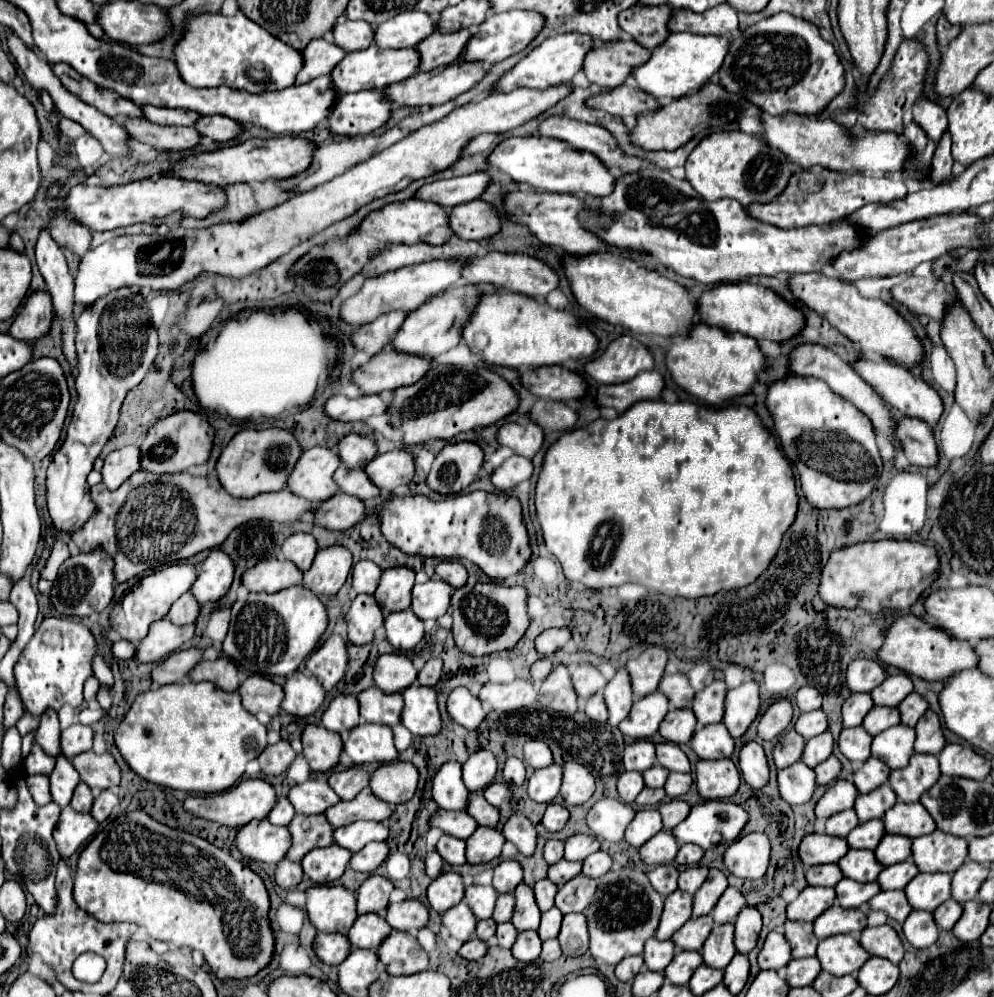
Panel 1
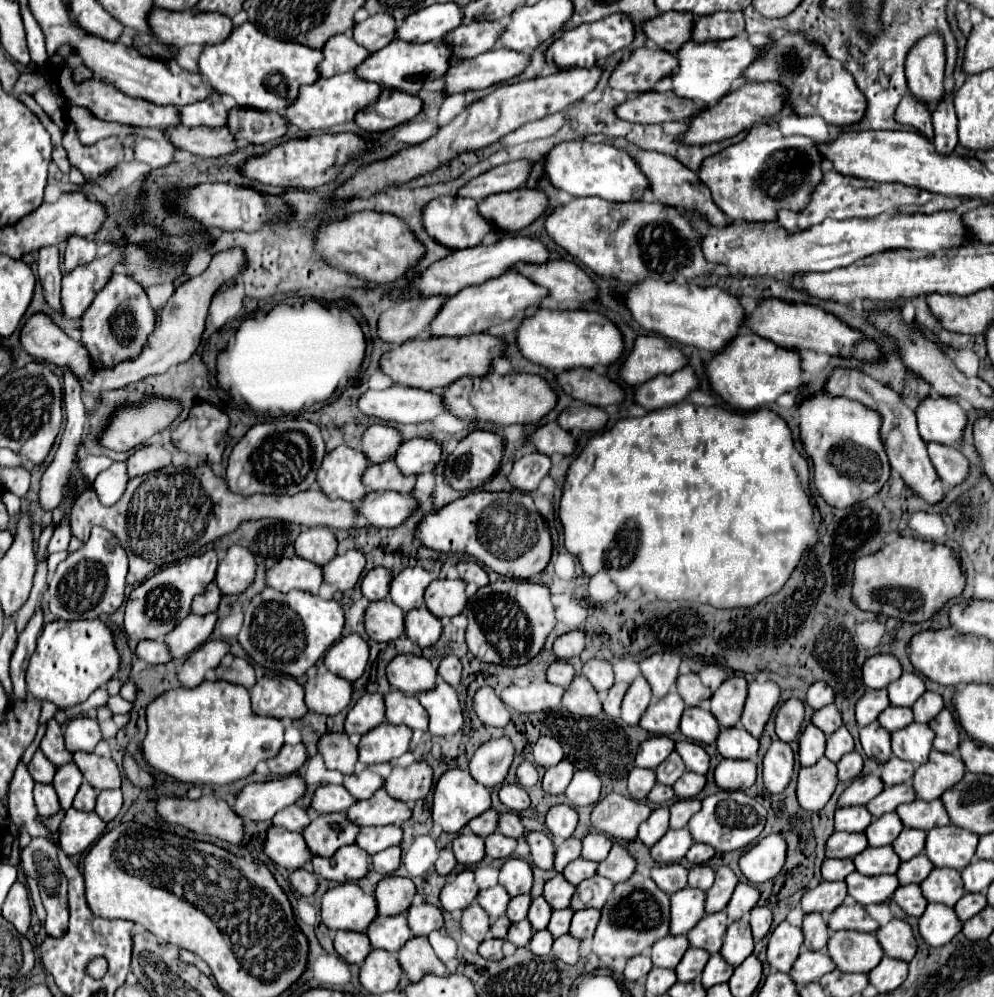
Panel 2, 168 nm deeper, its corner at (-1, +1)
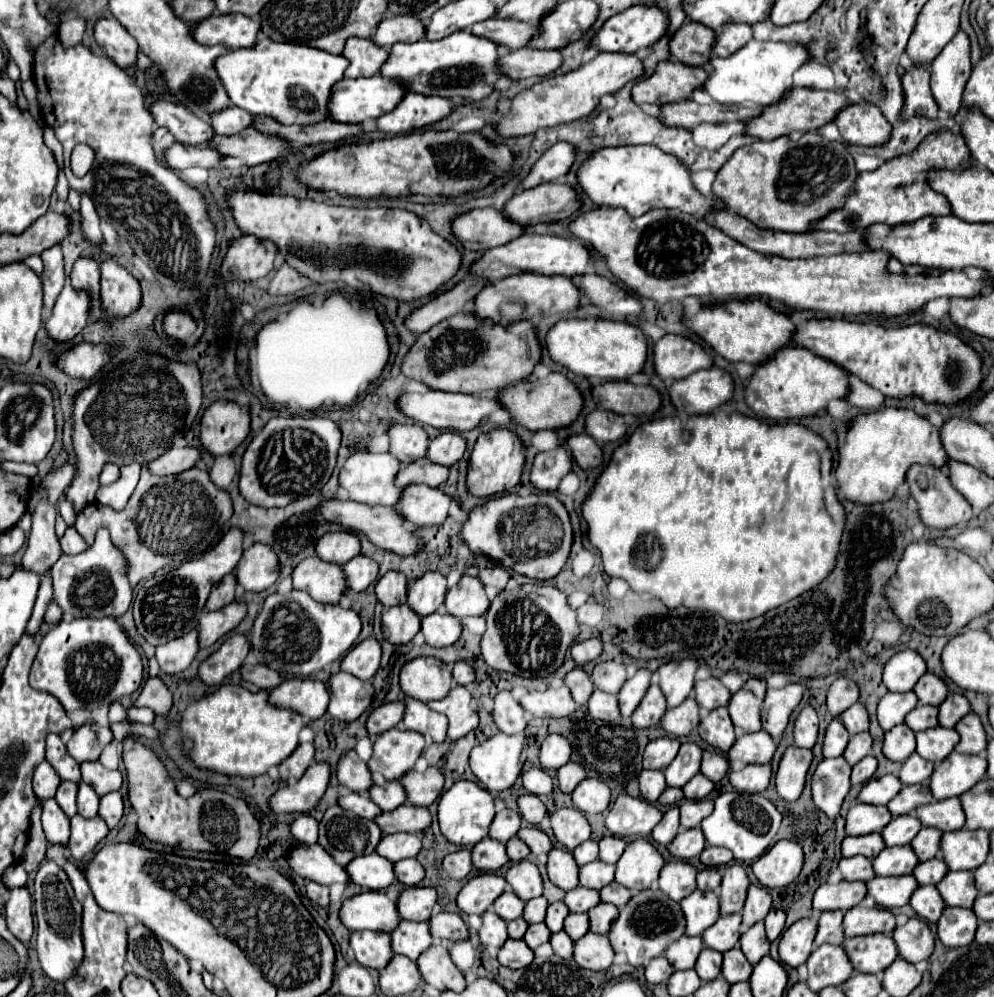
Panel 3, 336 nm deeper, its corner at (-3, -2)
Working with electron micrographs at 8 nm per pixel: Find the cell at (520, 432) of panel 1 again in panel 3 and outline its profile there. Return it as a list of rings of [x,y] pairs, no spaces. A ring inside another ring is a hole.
[[[575,433],[565,439],[565,447],[571,451],[573,461],[579,467],[595,467],[601,463],[601,447],[587,435],[587,433]]]

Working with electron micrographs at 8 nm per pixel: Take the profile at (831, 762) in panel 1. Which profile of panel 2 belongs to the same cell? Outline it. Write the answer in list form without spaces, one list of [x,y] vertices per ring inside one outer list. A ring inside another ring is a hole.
[[[859,752],[845,754],[845,756],[839,760],[837,768],[839,768],[839,780],[841,780],[841,782],[851,782],[851,780],[855,780],[855,778],[861,774],[861,770],[863,770],[863,756],[861,756]]]

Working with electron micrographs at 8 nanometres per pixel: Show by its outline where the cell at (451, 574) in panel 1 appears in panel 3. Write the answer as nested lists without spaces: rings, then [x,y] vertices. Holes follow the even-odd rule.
[[[495,565],[495,567],[483,567],[483,569],[479,569],[477,577],[481,579],[487,597],[493,599],[493,597],[497,597],[505,589],[505,585],[507,585],[507,581],[509,581],[511,575],[503,567]]]

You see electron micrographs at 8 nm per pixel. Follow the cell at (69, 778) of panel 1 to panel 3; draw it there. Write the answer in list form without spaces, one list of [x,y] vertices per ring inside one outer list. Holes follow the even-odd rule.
[[[61,781],[57,793],[55,793],[55,799],[59,803],[59,807],[65,811],[67,817],[73,817],[77,813],[77,807],[75,807],[75,797],[77,797],[77,789],[79,789],[79,783],[73,783],[73,781]]]

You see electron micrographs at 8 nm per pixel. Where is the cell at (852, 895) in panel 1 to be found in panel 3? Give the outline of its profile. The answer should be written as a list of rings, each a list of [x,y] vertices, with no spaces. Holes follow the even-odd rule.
[[[907,875],[907,877],[873,877],[865,885],[867,885],[867,895],[871,895],[875,899],[875,903],[883,909],[907,905],[913,889],[917,889],[917,881],[913,875]]]

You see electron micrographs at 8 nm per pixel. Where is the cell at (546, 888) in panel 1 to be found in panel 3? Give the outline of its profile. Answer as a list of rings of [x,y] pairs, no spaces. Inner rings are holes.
[[[575,887],[565,893],[563,903],[569,907],[571,913],[587,913],[587,909],[591,909],[593,905],[599,903],[599,891]]]

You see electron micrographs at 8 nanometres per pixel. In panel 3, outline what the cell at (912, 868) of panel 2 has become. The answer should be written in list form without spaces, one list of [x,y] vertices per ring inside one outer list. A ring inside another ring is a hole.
[[[939,857],[923,861],[913,869],[913,875],[919,881],[919,885],[937,885],[945,873],[947,873],[947,865],[943,865]]]

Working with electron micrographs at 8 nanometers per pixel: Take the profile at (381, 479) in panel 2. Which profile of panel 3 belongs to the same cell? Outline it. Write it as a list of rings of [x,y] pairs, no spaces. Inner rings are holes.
[[[425,457],[419,461],[413,461],[409,465],[403,465],[399,473],[395,475],[395,485],[397,487],[407,487],[407,485],[429,485],[429,487],[439,487],[447,479],[449,469],[439,467]]]

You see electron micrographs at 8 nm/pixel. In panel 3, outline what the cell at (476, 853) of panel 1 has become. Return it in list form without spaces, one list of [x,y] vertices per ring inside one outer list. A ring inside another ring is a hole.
[[[511,837],[511,841],[507,841],[505,847],[507,847],[507,857],[509,857],[509,861],[523,861],[523,859],[529,855],[527,845],[525,845],[519,837]]]

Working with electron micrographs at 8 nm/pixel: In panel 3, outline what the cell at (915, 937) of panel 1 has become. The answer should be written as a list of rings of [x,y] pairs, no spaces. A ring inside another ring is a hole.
[[[945,907],[937,921],[937,937],[945,947],[959,947],[973,941],[977,917],[971,909]]]

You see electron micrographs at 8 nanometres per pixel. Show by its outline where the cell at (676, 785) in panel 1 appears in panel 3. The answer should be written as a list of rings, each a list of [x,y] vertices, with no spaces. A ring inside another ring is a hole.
[[[697,773],[687,785],[683,785],[685,799],[705,799],[715,789],[715,783],[701,773]]]

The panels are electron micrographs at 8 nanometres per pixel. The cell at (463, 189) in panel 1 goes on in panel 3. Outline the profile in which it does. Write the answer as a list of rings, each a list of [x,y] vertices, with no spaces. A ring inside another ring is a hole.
[[[565,141],[555,143],[551,149],[547,149],[537,159],[537,163],[531,167],[529,175],[521,181],[519,191],[537,187],[537,185],[547,183],[547,181],[561,179],[569,171],[573,159],[575,159],[575,149],[569,143],[565,143]]]

